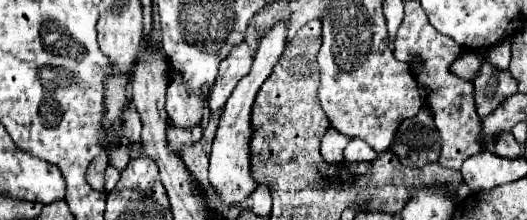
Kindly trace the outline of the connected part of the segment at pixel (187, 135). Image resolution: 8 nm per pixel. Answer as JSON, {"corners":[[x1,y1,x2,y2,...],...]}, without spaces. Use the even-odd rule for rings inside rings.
{"corners":[[200,124,192,126,192,128,168,126,168,142,176,152,180,152,182,146,188,146,190,142,198,142,198,138,202,138,202,126]]}

